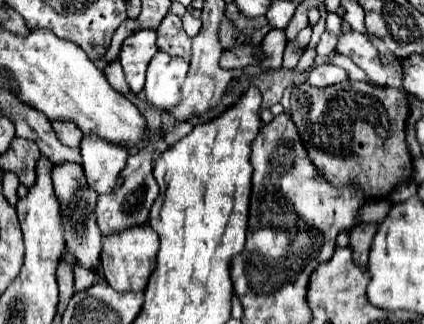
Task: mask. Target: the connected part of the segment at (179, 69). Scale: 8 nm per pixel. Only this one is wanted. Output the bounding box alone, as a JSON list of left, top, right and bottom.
[145,51,189,109]

